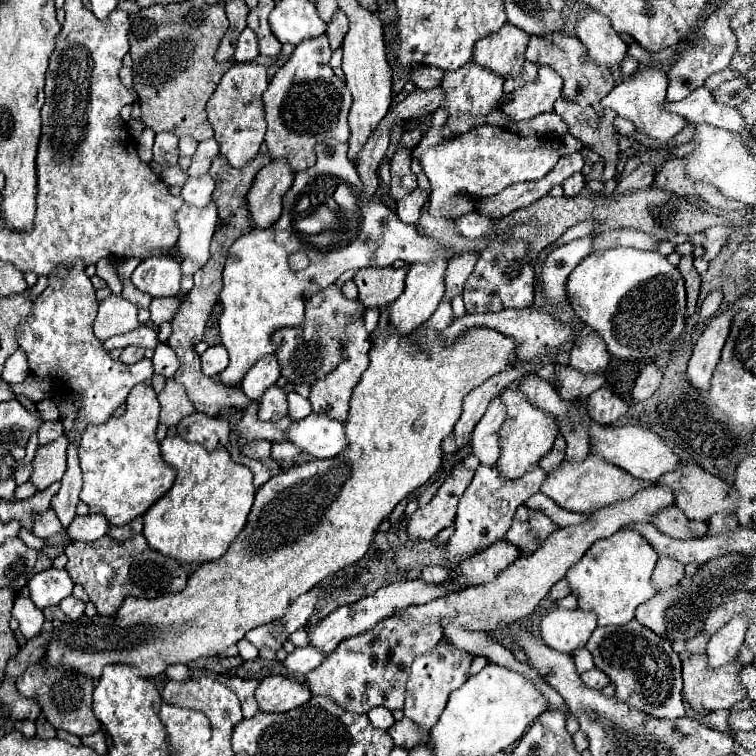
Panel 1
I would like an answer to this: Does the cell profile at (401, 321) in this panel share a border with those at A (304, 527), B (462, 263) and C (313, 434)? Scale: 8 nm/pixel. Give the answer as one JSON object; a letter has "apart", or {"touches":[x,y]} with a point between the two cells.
{"A":{"touches":[405,333]},"B":{"touches":[443,279]},"C":"apart"}

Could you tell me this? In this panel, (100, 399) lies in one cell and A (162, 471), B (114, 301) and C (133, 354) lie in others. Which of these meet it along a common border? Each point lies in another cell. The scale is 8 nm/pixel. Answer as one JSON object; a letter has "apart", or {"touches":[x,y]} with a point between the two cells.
{"A":{"touches":[98,424]},"B":{"touches":[93,323]},"C":{"touches":[130,364]}}

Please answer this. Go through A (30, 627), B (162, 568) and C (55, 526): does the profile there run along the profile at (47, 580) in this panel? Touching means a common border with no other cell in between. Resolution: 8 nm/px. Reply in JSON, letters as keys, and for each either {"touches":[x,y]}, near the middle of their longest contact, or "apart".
{"A":{"touches":[34,603]},"B":{"touches":[69,575]},"C":"apart"}

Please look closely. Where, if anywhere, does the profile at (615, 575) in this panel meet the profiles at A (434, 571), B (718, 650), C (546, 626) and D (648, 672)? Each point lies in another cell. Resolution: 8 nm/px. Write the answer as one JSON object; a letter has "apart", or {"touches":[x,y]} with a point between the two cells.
{"A":"apart","B":"apart","C":{"touches":[587,611]},"D":{"touches":[615,625]}}

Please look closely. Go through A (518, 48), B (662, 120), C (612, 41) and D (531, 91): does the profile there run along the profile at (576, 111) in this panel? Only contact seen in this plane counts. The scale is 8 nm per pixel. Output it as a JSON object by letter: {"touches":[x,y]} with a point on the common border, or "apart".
{"A":{"touches":[525,48]},"B":{"touches":[607,107]},"C":{"touches":[592,58]},"D":{"touches":[559,76]}}

